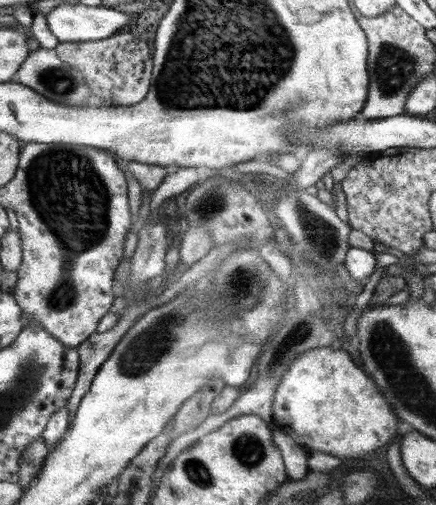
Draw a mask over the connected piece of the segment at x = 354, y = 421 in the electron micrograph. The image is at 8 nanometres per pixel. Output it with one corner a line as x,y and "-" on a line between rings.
328,346
311,348
293,359
274,393
272,412
274,425
289,434
297,444
306,450
321,451
340,460
360,458
368,452
386,448
398,432
396,414
384,400
380,388
352,362
348,351

